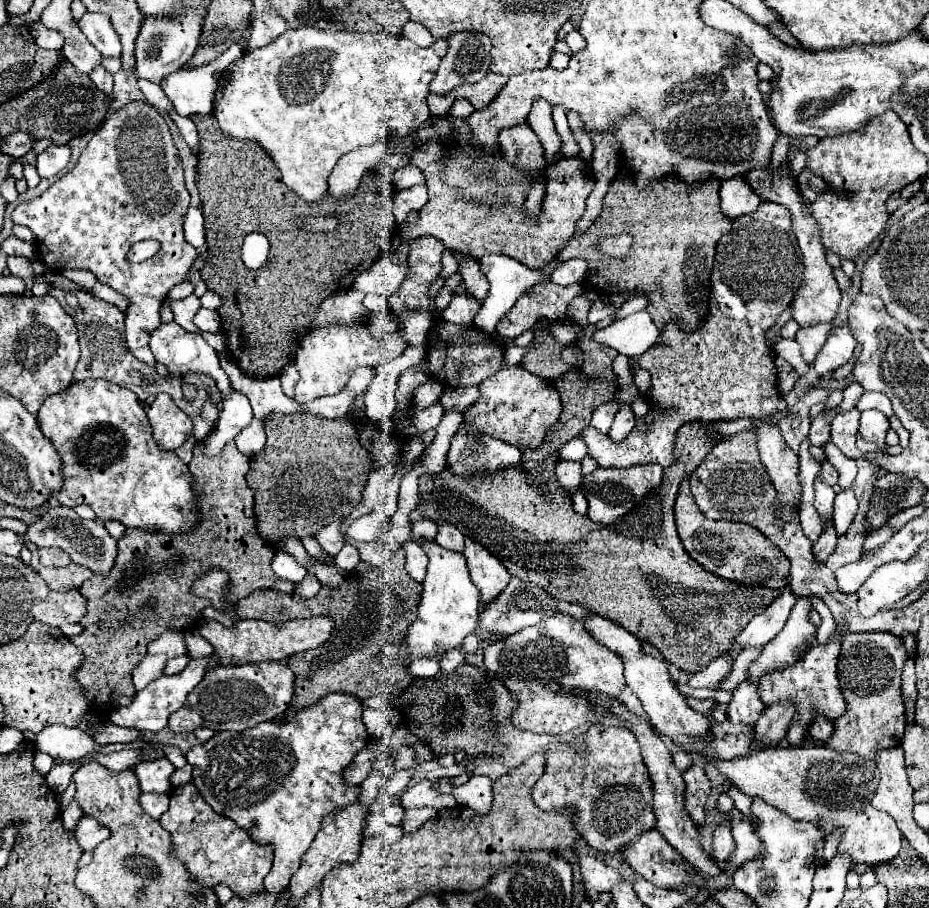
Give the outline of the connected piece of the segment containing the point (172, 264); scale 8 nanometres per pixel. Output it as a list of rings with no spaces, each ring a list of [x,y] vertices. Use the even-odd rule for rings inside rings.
[[[135,101],[109,113],[75,169],[55,181],[43,195],[19,203],[13,221],[27,225],[37,235],[39,259],[53,271],[87,269],[101,283],[129,297],[131,305],[125,313],[127,345],[137,359],[153,365],[149,335],[161,323],[161,299],[173,285],[189,277],[197,259],[195,247],[183,237],[187,209],[189,191],[183,183],[181,159],[167,121],[155,107]],[[143,239],[157,239],[161,251],[133,265],[125,259],[127,251]]]

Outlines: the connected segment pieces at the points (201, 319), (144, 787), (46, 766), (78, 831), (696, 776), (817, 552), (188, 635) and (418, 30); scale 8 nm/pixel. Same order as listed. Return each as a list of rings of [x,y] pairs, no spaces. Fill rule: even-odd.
[[[199,309],[195,315],[195,325],[201,331],[209,331],[209,333],[217,333],[219,327],[219,313],[217,311],[207,311],[207,309]]]
[[[155,759],[155,761],[141,761],[133,767],[135,777],[139,779],[141,791],[149,793],[167,793],[171,789],[169,775],[175,771],[175,767],[167,759]]]
[[[37,751],[34,755],[33,765],[39,773],[46,776],[53,766],[53,759],[48,754]]]
[[[87,815],[81,817],[79,825],[75,827],[75,841],[83,851],[93,851],[107,837],[111,837],[111,831],[103,823]]]
[[[691,767],[683,773],[687,789],[685,789],[685,811],[693,819],[697,827],[705,821],[705,801],[709,795],[709,779],[705,777],[703,767]]]
[[[829,523],[827,527],[823,527],[823,533],[819,535],[819,539],[815,541],[811,553],[813,553],[813,559],[817,563],[825,563],[829,559],[829,555],[833,553],[835,549],[835,543],[837,543],[837,535],[835,535],[835,525]]]
[[[197,628],[184,631],[184,639],[191,659],[212,655],[213,647],[202,637]]]
[[[409,21],[403,26],[402,36],[420,47],[427,47],[435,42],[434,37],[424,25],[413,21]]]

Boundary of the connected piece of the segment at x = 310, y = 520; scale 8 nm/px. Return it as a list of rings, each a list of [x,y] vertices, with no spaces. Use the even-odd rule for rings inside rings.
[[[307,413],[273,415],[265,425],[267,443],[261,453],[251,457],[251,469],[247,473],[247,483],[255,491],[255,515],[261,537],[273,543],[275,537],[317,535],[321,527],[352,513],[373,471],[385,465],[395,465],[395,471],[399,471],[403,455],[399,453],[397,459],[385,457],[381,425],[383,423],[369,419],[325,419]],[[321,449],[323,453],[311,453]],[[369,455],[373,457],[373,465]],[[355,459],[359,459],[359,463],[355,463]]]

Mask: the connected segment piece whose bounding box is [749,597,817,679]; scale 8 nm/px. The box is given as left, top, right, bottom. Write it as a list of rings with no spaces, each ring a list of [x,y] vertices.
[[[799,597],[795,607],[791,609],[791,615],[787,619],[787,625],[775,637],[775,641],[767,643],[761,657],[751,663],[749,677],[759,679],[763,673],[769,673],[771,669],[783,669],[789,665],[795,665],[801,657],[797,649],[805,643],[815,643],[817,627],[809,623],[807,613],[813,609],[809,597]]]

